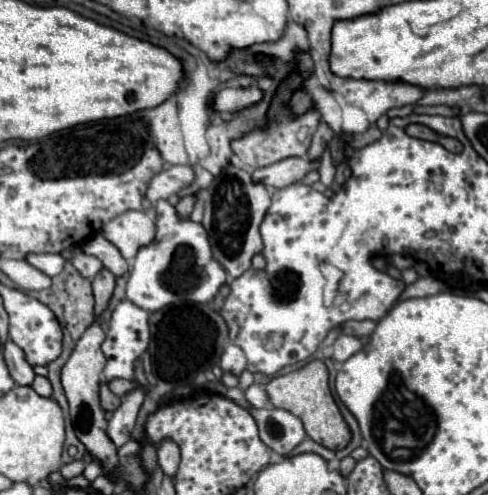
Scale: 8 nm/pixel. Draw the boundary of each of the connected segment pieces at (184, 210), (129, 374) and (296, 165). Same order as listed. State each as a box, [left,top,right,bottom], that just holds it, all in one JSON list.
[[177,193,199,217],[103,299,149,381],[253,157,321,189]]

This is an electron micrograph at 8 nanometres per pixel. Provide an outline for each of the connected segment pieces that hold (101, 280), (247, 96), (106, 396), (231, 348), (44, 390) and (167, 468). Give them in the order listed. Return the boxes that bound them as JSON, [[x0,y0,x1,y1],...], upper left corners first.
[[93,269,115,313],[215,87,263,113],[101,383,121,411],[219,345,247,377],[33,375,51,397],[157,439,179,479]]

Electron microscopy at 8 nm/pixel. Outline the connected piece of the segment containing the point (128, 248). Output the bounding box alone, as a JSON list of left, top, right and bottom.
[101,209,155,261]

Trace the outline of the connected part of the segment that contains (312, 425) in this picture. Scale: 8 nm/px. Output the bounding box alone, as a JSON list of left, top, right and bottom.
[265,361,351,449]

